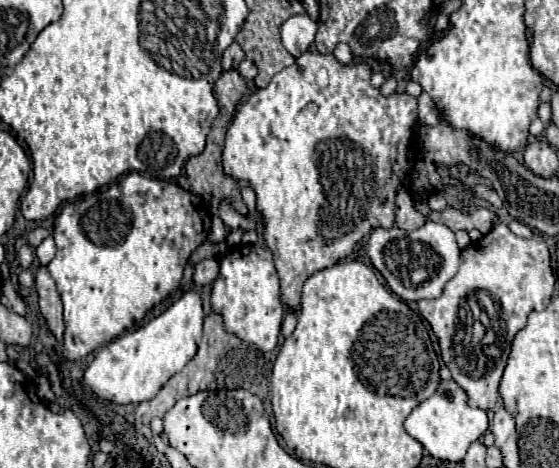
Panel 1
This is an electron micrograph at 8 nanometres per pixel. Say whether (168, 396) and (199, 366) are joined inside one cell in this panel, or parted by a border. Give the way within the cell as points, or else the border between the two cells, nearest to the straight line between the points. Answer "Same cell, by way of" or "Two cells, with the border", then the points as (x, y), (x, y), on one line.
Same cell, by way of (179, 379)

